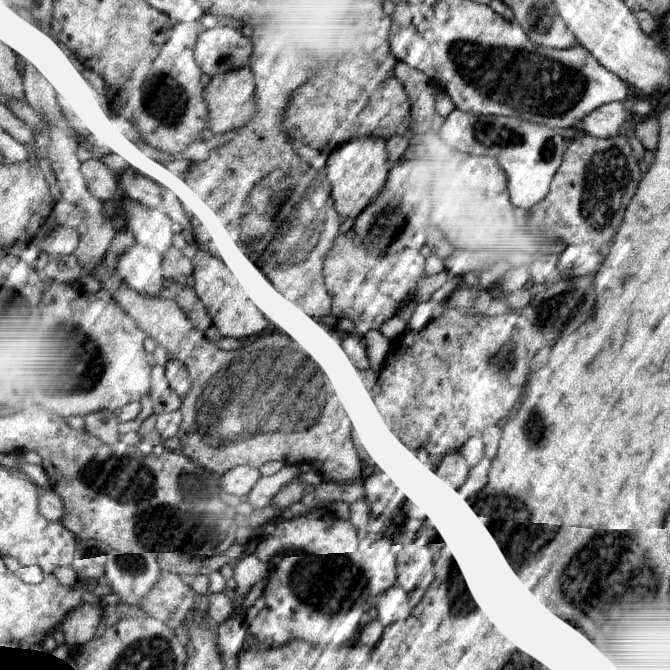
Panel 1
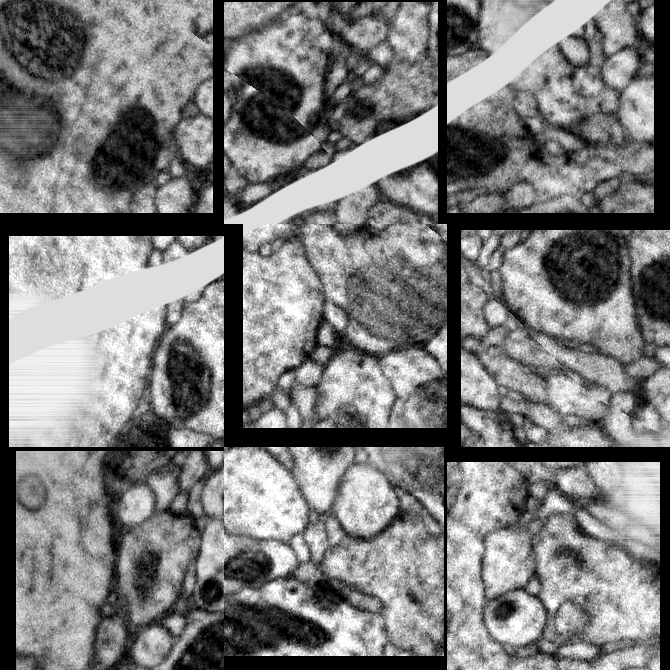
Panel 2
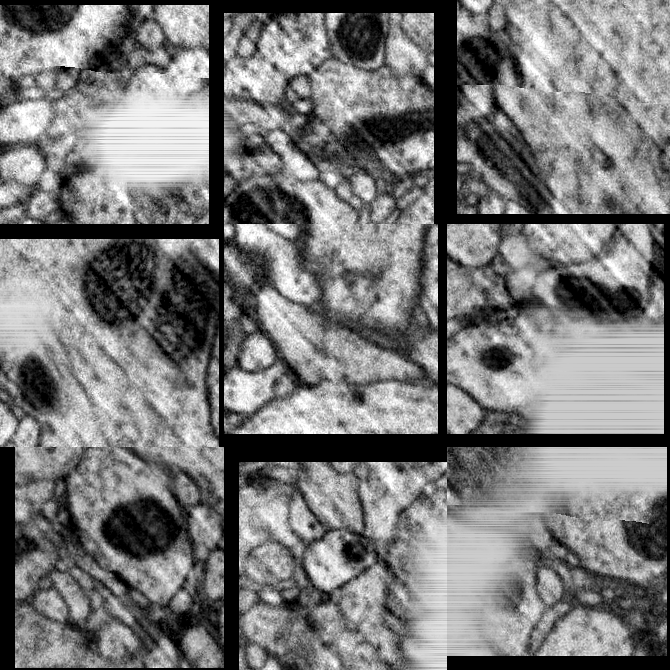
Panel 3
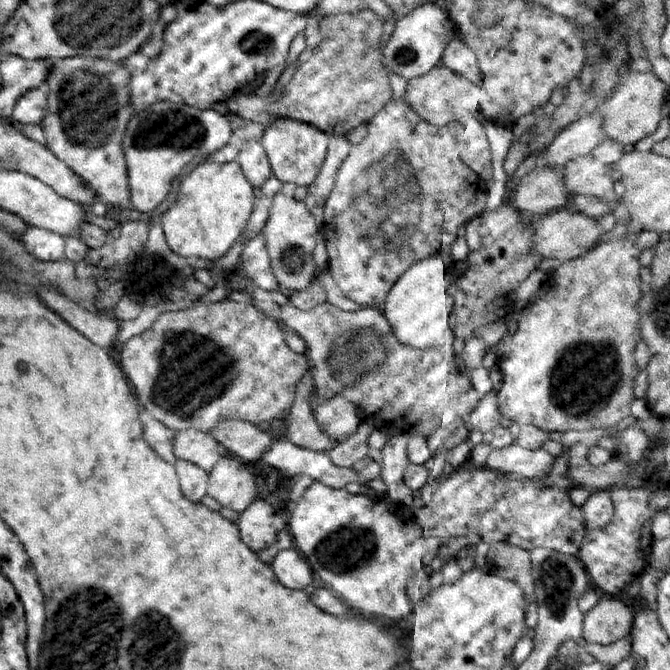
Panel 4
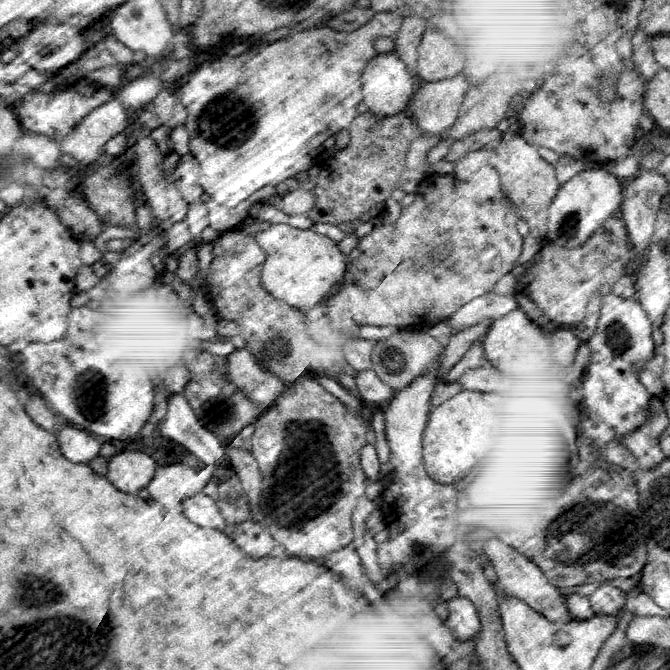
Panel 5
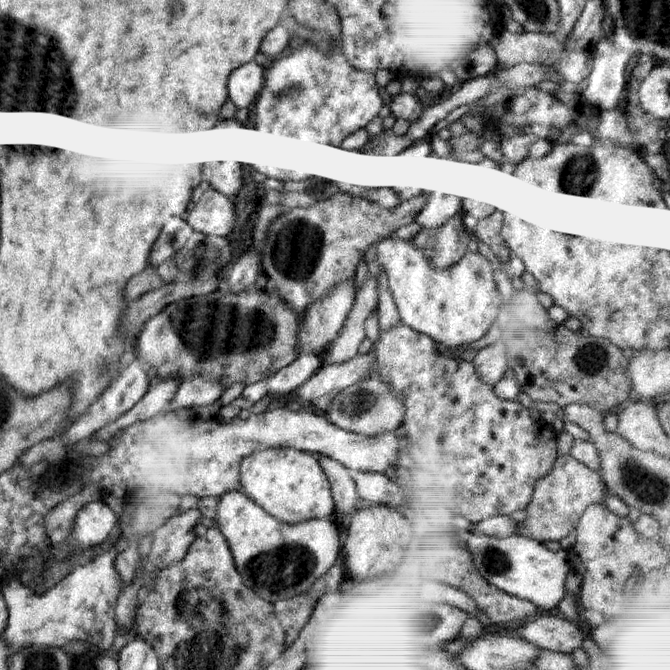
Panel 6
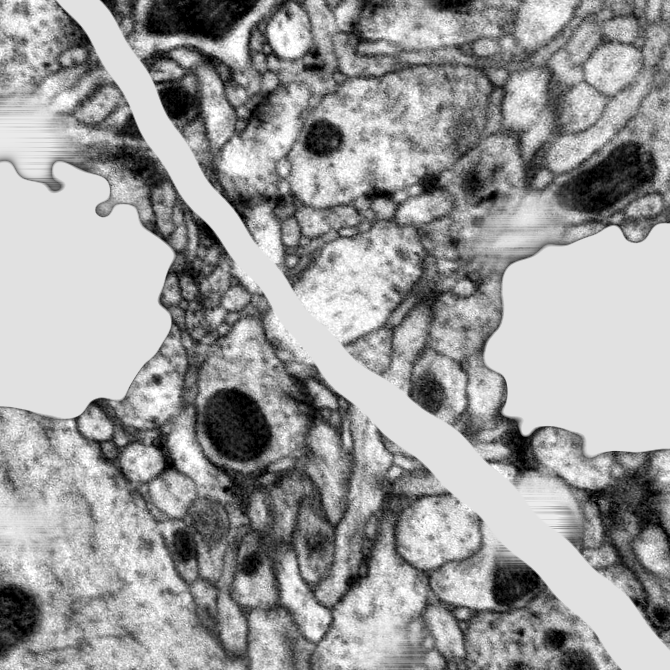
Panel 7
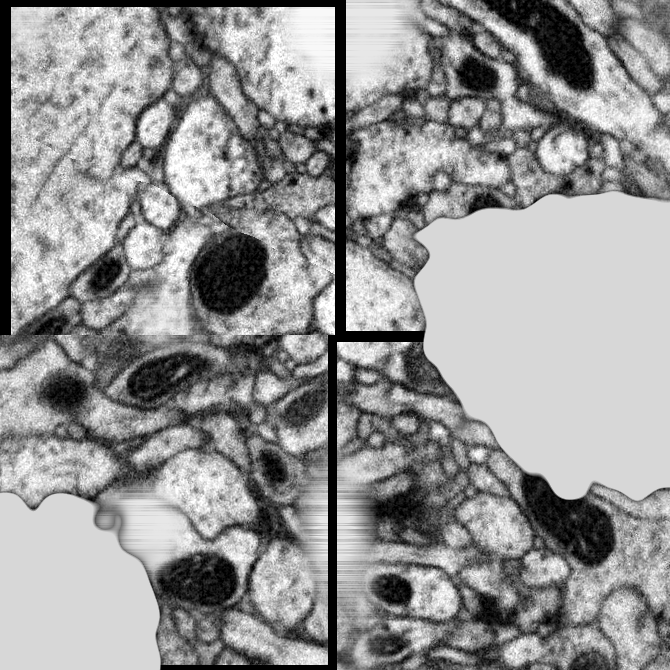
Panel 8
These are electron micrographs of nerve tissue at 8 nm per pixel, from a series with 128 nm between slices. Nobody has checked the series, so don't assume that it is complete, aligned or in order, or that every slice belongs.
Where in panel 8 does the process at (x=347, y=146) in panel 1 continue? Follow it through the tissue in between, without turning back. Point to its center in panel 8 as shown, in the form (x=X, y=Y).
(x=283, y=584)

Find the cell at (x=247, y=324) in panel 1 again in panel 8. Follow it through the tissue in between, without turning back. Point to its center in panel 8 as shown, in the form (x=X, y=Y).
(x=382, y=312)

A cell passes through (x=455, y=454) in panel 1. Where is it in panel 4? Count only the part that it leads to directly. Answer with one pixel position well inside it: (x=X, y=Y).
(x=231, y=482)

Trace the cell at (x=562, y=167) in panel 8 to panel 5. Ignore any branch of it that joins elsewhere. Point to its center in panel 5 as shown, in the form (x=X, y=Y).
(x=142, y=24)

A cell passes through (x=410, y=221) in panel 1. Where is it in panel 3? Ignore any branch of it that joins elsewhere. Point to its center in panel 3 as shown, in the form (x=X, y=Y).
(x=510, y=607)

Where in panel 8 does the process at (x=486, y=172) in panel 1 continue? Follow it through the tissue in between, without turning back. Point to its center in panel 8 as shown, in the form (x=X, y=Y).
(x=204, y=484)

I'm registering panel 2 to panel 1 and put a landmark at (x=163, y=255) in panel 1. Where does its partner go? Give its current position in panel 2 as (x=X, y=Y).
(x=537, y=404)

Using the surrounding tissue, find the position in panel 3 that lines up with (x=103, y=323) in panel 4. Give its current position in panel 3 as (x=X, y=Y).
(x=499, y=137)

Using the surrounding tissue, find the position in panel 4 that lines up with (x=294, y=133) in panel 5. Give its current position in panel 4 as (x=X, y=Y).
(x=552, y=328)

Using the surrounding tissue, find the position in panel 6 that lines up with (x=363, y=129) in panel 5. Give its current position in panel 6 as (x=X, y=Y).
(x=594, y=354)

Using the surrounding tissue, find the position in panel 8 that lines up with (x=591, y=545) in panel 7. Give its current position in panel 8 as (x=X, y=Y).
(x=206, y=623)

